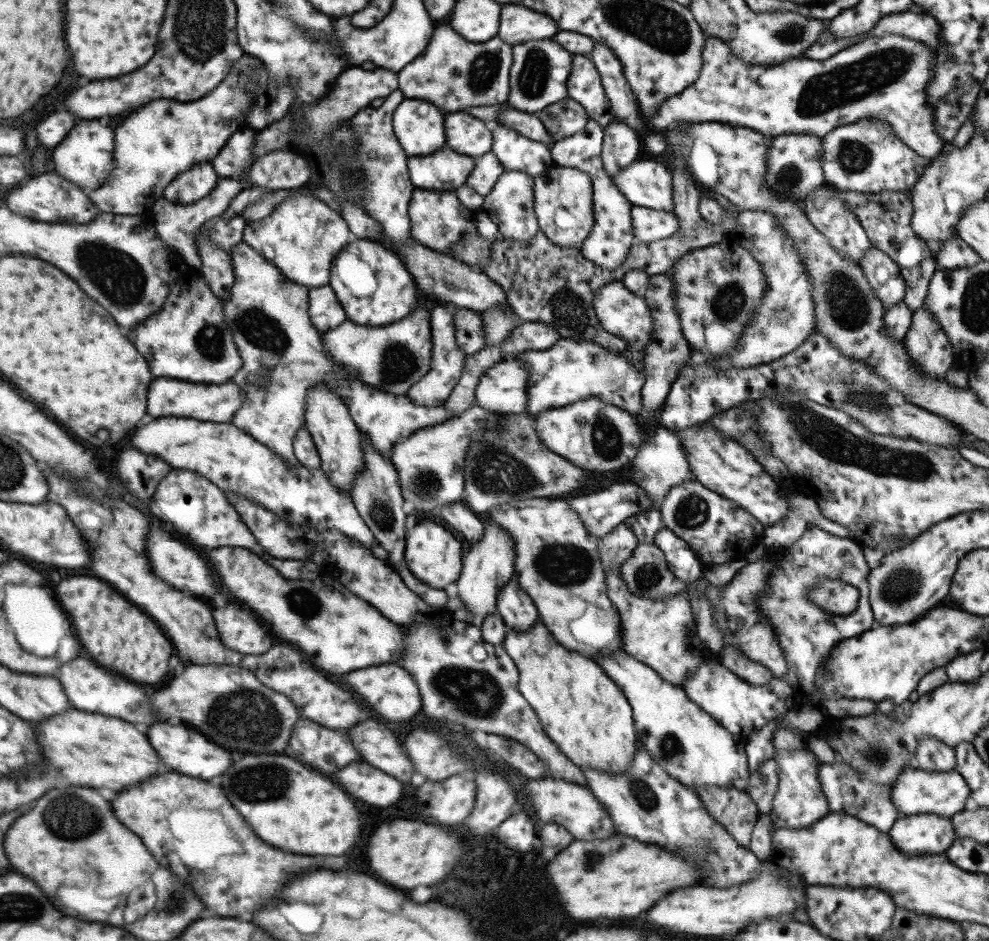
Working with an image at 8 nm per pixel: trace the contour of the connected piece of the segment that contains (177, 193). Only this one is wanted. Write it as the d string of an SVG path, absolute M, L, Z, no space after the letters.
M201 161L176 174L164 188L162 197L172 203L191 204L212 191L218 176L209 162Z

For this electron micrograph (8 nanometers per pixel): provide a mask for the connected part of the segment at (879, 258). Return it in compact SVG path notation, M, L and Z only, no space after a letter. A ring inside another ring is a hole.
M871 246L869 250L866 250L858 265L873 294L882 302L882 307L885 311L902 300L904 297L903 277L900 275L898 266L884 252Z

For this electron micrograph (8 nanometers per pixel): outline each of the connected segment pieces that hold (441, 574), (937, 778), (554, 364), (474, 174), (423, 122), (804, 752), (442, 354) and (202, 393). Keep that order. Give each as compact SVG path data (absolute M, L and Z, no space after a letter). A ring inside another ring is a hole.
M427 520L419 521L406 534L403 563L417 580L431 588L442 590L447 585L453 584L460 575L461 544L439 524Z
M916 765L904 768L892 783L890 792L891 802L894 804L899 817L910 814L936 814L948 818L969 807L969 787L964 778L955 770L947 772L927 772L916 768Z
M560 338L547 350L523 351L513 355L513 358L529 375L525 403L528 416L587 400L591 396L618 406L629 414L641 410L640 391L645 382L644 362L641 362L641 369L637 369L621 353L611 354L598 344L571 338Z
M491 151L486 152L486 154L474 159L474 167L464 182L482 197L491 190L499 175L504 171L499 160L491 153Z
M403 100L392 116L392 131L407 157L426 156L445 145L445 113L429 102Z
M807 748L780 750L773 758L777 761L778 783L767 813L773 828L803 828L830 812L817 778L820 762L811 751Z
M451 303L438 304L430 312L431 354L429 371L419 381L409 388L406 397L417 406L437 406L447 399L454 390L463 371L466 355L457 346L454 337L452 314L456 310Z
M157 378L149 384L147 414L153 418L181 416L181 418L194 418L200 422L229 423L233 413L241 406L241 402L243 393L235 383L227 381L221 385L204 385Z

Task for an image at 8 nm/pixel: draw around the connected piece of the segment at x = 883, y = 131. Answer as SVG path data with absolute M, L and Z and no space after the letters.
M867 118L838 126L820 137L821 170L824 183L840 191L878 193L881 191L906 191L931 164L905 146L886 122Z

